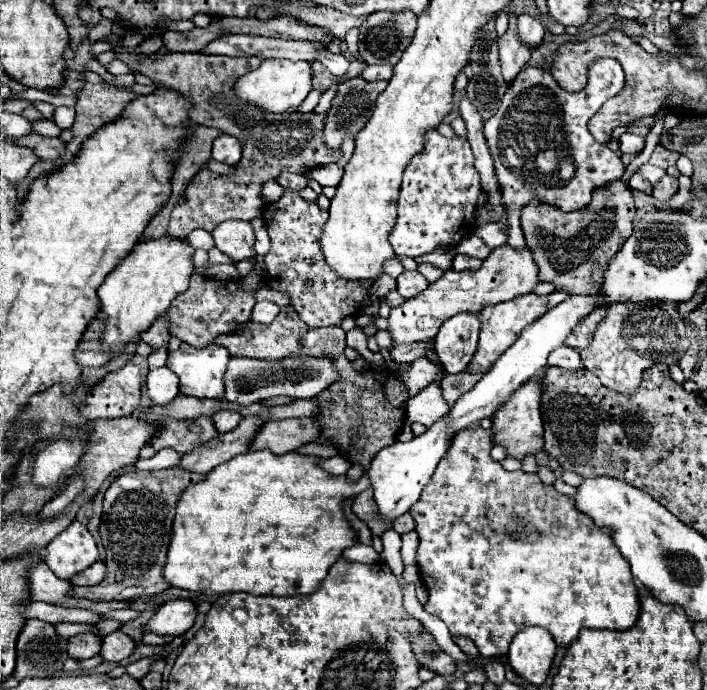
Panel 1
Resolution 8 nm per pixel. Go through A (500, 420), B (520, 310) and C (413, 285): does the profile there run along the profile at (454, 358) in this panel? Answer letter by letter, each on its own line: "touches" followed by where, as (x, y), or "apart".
A: apart
B: touches (477, 341)
C: apart

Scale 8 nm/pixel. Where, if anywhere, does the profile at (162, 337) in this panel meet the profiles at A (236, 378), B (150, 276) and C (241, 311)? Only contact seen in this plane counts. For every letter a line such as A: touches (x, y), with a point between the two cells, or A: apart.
A: apart
B: touches (151, 324)
C: touches (167, 325)

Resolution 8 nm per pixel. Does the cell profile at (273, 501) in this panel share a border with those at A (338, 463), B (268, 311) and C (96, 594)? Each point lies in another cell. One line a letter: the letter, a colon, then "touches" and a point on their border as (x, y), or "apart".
A: touches (326, 470)
B: apart
C: touches (172, 529)

